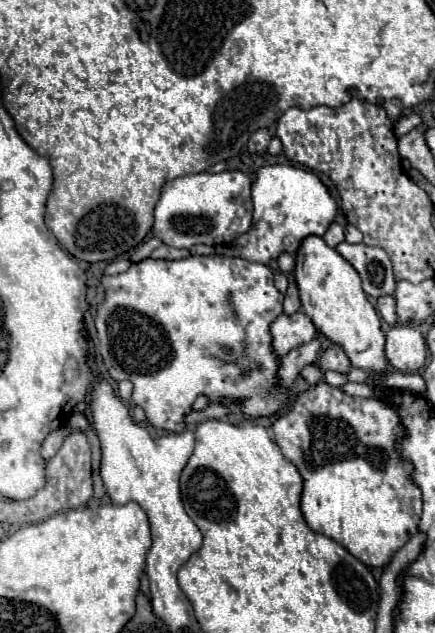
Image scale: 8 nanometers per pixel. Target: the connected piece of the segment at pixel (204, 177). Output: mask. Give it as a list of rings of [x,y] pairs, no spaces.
[[[222,171],[222,173],[196,173],[184,175],[174,181],[168,181],[162,189],[160,201],[154,209],[154,235],[176,249],[190,249],[196,243],[204,245],[224,245],[232,243],[240,235],[248,233],[252,227],[252,179],[248,173],[242,171]]]

